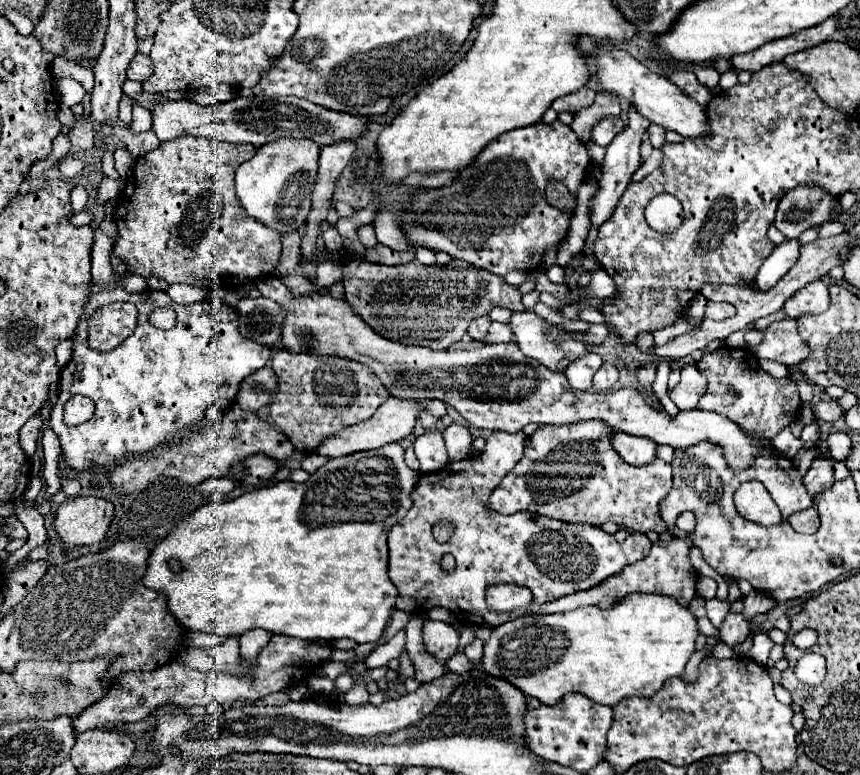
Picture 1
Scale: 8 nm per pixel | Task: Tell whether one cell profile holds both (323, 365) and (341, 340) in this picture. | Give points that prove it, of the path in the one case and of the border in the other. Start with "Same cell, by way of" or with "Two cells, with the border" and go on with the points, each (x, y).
Two cells, with the border (287, 351), (291, 354), (311, 353), (312, 355), (345, 357), (347, 360), (354, 360), (355, 362), (367, 365), (367, 368), (370, 369)

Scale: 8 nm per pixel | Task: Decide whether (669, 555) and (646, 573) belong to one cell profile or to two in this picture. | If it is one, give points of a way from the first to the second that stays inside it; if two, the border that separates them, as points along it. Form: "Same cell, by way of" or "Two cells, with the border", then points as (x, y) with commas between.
Same cell, by way of (657, 565)

